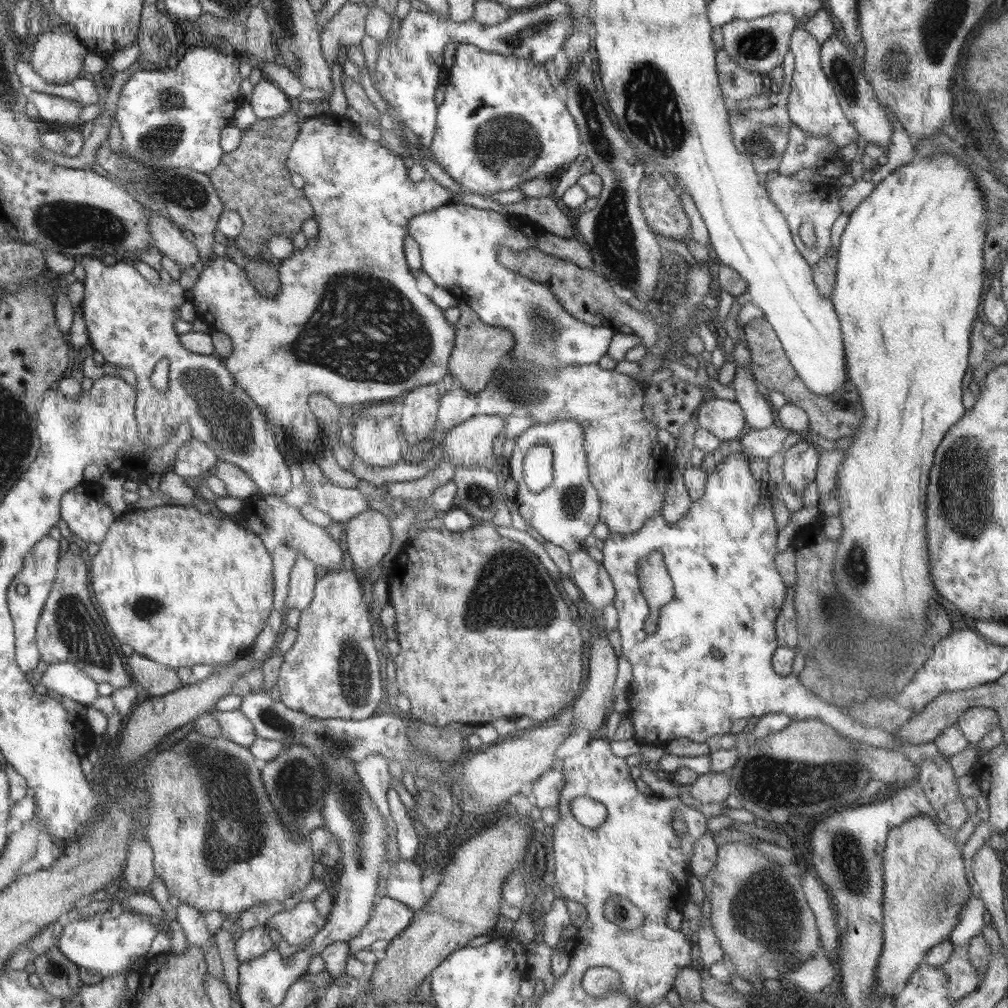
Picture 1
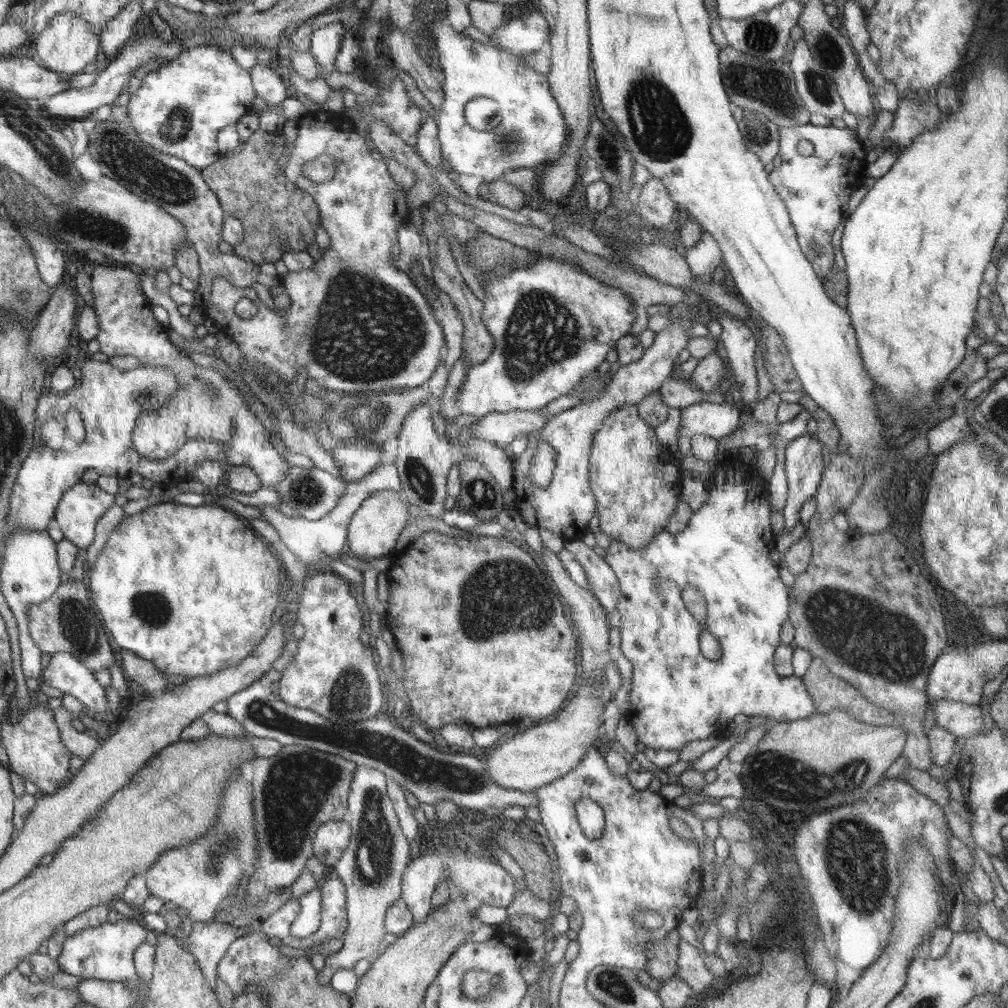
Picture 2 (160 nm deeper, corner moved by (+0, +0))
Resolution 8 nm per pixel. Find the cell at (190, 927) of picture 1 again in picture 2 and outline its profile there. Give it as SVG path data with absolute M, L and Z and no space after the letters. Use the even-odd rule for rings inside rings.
M189 922L184 948L196 957L200 970L210 983L216 985L216 972L220 959L226 954L231 942L248 934L247 927L233 927L220 922Z

